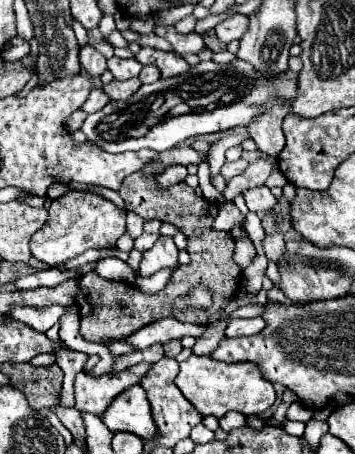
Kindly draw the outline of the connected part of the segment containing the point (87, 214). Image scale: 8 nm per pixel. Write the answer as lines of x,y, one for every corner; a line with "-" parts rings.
68,191
54,199
48,211
48,221
30,239
30,251
36,259
50,267
62,265
92,247
114,247
116,241
126,233
126,211
94,193

